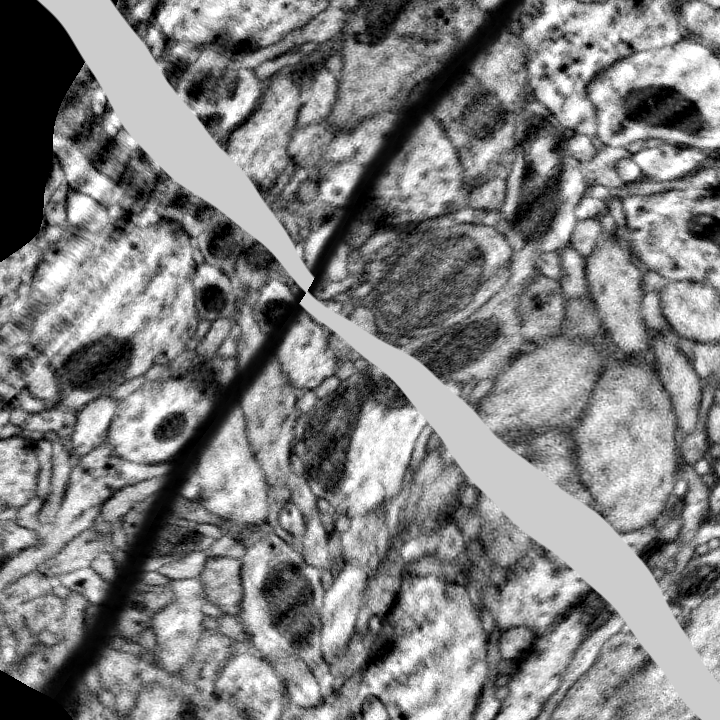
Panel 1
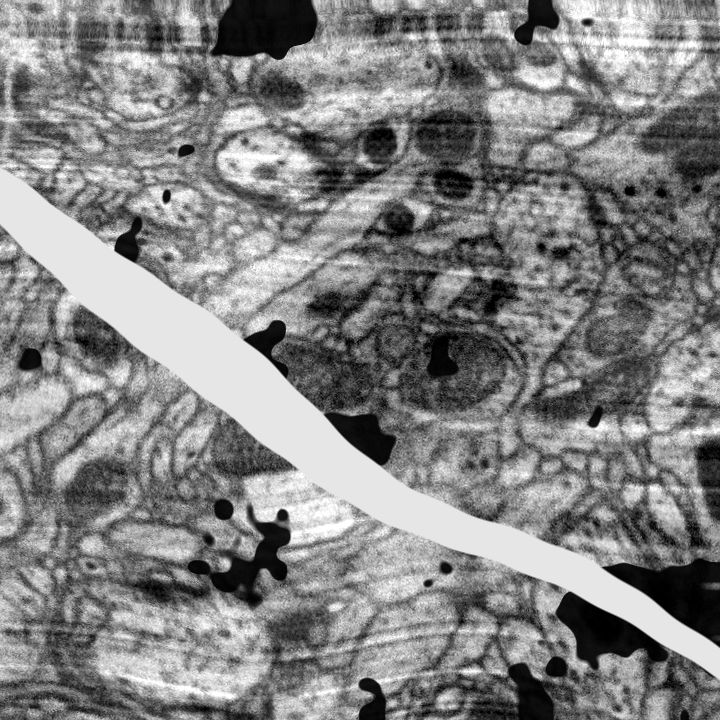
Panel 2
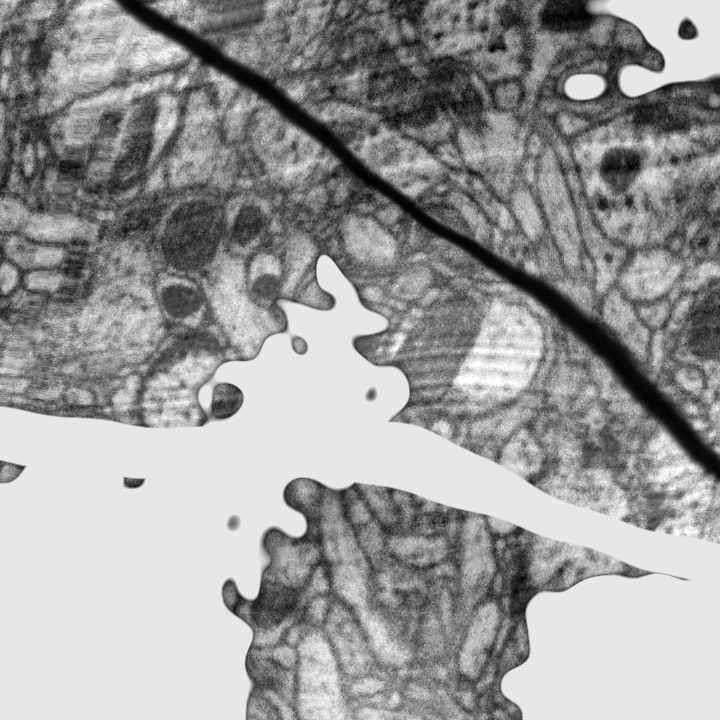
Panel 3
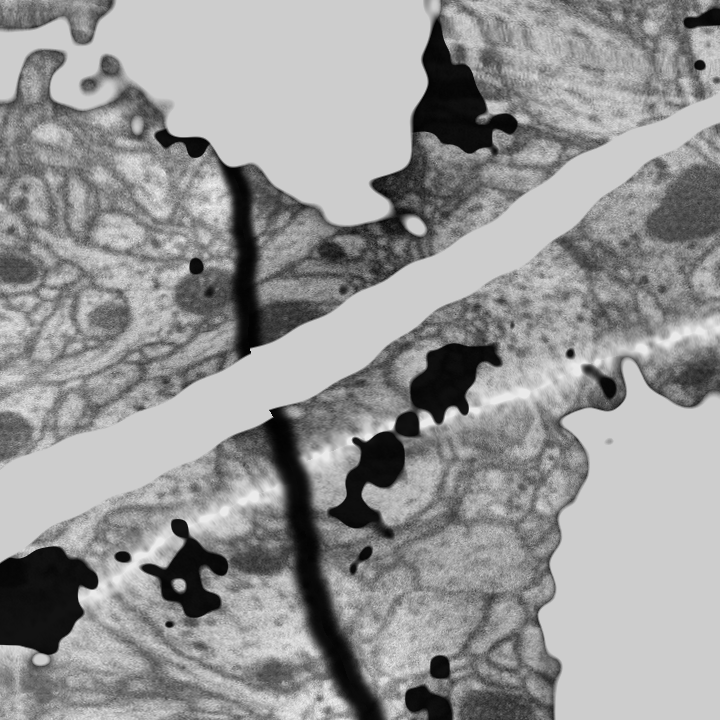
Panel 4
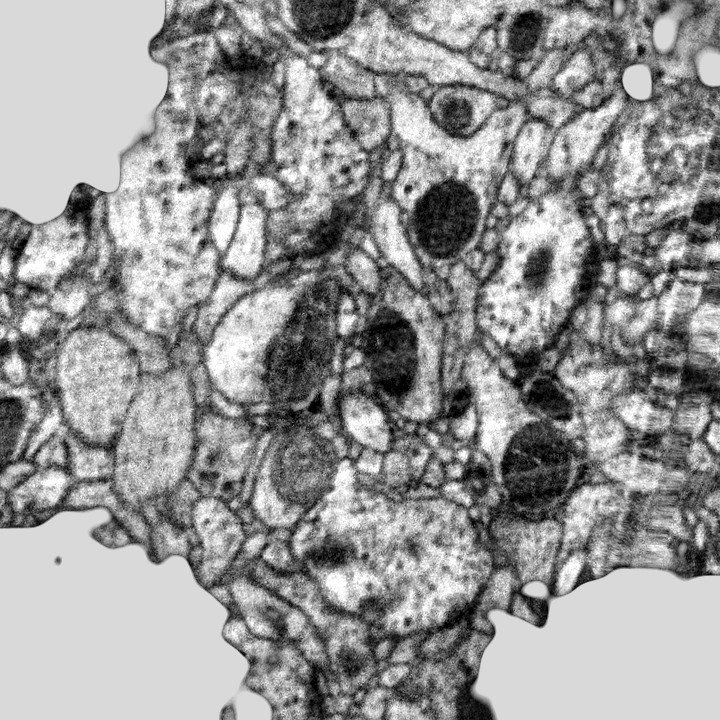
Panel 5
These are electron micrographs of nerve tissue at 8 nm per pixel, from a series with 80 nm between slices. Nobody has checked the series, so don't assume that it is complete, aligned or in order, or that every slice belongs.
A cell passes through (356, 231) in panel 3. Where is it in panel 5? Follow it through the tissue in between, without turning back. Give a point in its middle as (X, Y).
(362, 420)

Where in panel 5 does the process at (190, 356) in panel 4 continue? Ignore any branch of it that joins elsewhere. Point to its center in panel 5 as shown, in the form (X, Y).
(390, 236)

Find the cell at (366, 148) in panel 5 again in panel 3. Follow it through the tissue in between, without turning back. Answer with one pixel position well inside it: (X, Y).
(343, 628)

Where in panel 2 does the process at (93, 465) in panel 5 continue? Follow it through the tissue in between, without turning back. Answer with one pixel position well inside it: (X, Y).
(480, 626)

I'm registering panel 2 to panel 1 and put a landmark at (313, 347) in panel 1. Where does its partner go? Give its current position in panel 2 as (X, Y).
(375, 316)

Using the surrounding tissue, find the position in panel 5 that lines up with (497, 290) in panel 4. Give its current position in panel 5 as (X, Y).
(434, 529)

